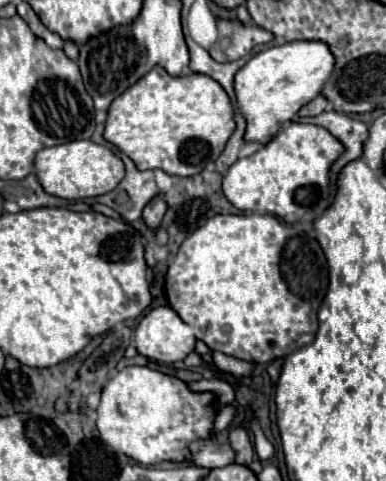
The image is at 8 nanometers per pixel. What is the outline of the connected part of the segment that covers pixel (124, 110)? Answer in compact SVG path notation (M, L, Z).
M153 66L149 74L137 80L131 88L127 88L109 108L109 116L105 122L105 140L125 152L139 170L155 170L161 168L173 176L195 176L209 162L223 152L229 136L235 130L233 106L223 90L223 86L207 74L189 74L189 76L169 76L161 66Z

